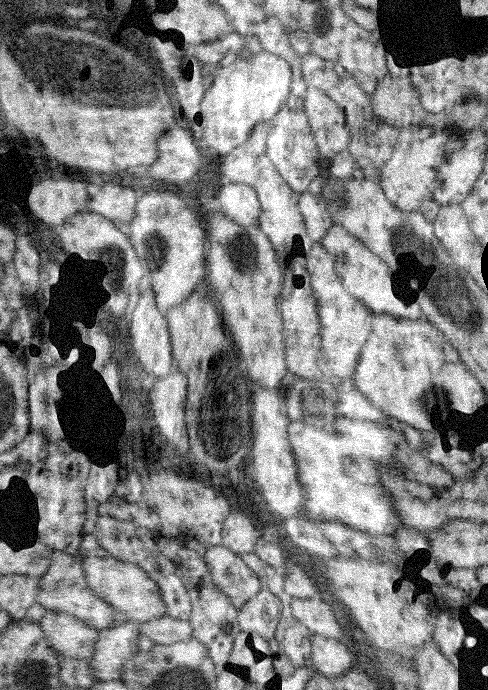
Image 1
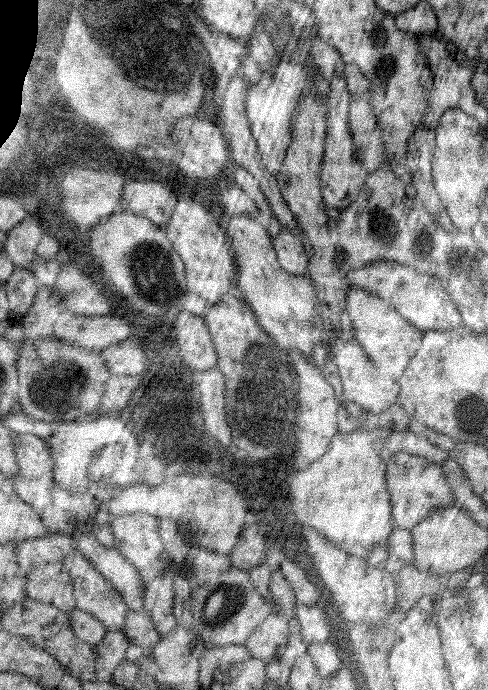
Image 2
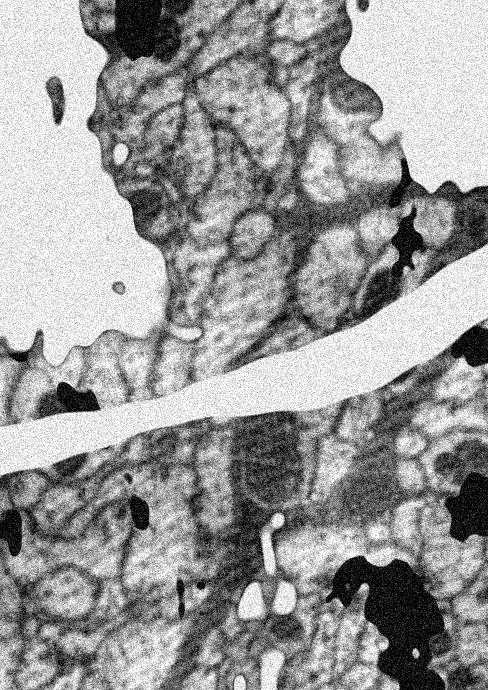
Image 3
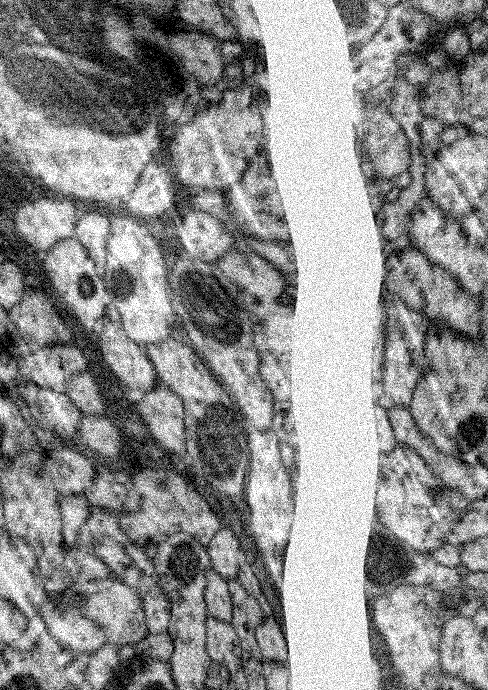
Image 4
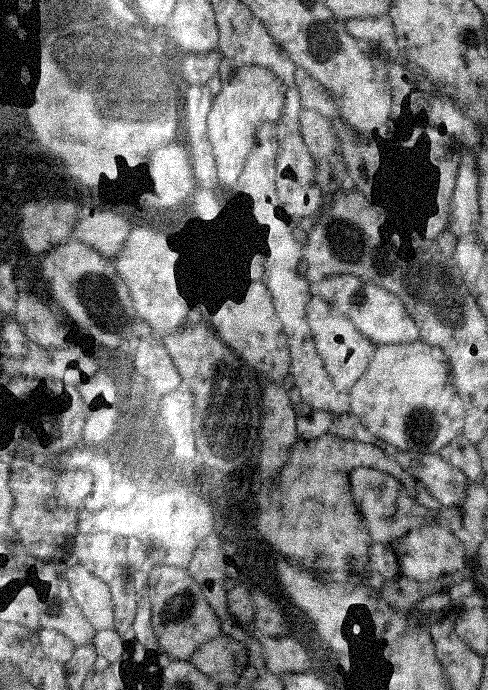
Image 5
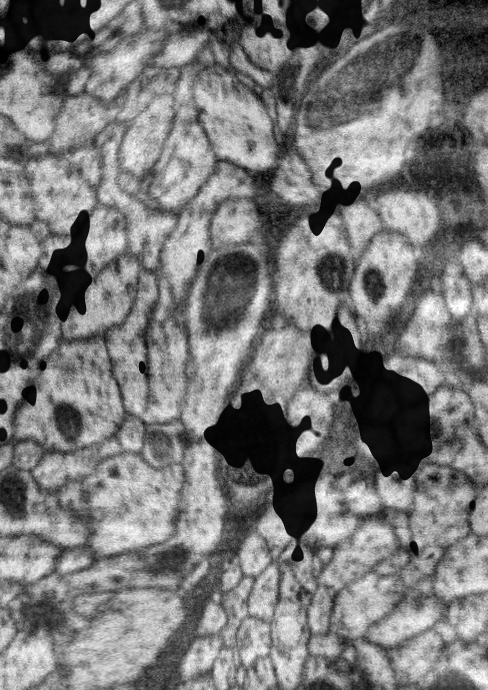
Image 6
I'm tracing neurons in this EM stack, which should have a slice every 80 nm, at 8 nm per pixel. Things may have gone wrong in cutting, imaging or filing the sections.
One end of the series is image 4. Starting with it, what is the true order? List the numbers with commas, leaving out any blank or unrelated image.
4, 6, 1, 3, 5, 2

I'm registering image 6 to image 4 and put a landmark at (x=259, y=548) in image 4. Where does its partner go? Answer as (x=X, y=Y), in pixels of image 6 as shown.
(x=214, y=548)

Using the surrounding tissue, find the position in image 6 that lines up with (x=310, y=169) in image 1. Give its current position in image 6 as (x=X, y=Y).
(x=161, y=187)

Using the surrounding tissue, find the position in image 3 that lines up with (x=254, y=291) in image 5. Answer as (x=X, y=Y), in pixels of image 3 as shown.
(x=239, y=273)

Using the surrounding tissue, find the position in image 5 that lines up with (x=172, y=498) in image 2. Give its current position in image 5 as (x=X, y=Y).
(x=137, y=520)

